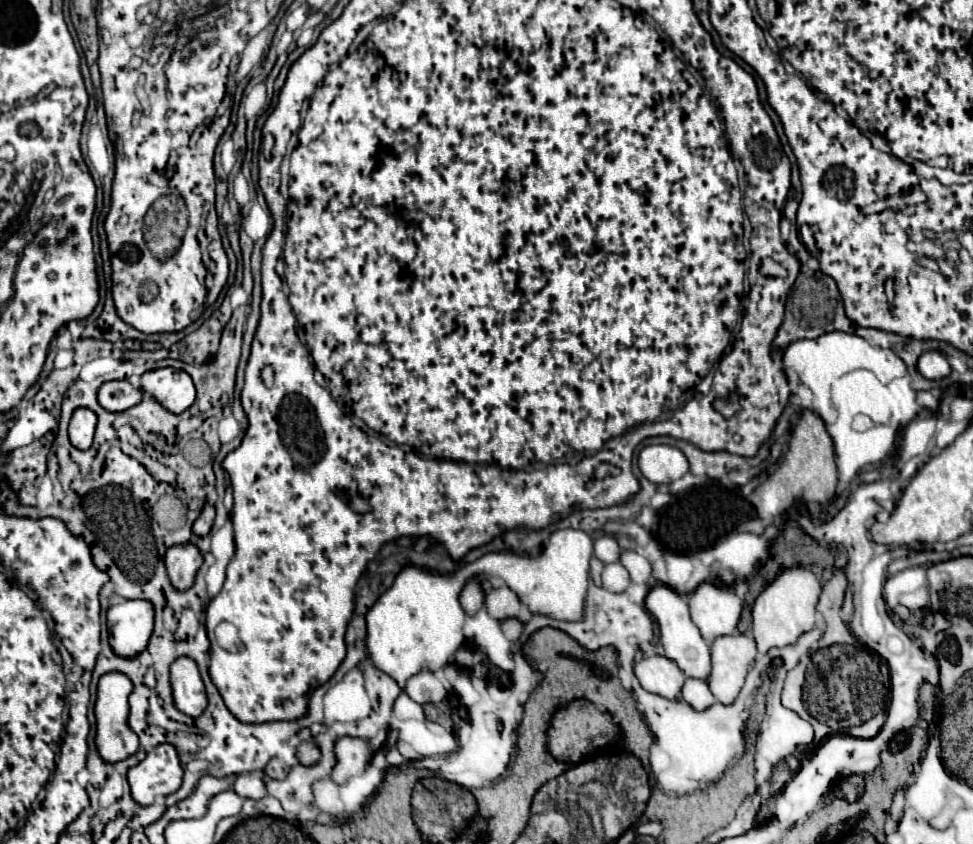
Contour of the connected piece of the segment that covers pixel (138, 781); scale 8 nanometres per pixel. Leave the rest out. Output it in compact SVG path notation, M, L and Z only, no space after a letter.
M170 743L156 745L146 757L128 771L132 797L140 805L150 805L154 797L174 793L182 783L182 765Z

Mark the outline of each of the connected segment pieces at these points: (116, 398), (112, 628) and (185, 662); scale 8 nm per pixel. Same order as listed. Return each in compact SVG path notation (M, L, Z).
M120 379L120 381L106 381L100 389L98 389L98 403L106 409L106 411L124 411L130 409L134 405L138 405L142 401L144 393L140 387L132 385L128 379Z
M126 599L108 609L108 633L114 653L132 657L146 649L154 627L154 605L146 599Z
M178 657L170 667L170 677L176 707L190 717L198 717L206 709L206 691L196 661Z

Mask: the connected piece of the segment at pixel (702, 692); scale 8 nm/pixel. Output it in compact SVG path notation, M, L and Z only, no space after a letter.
M686 679L684 687L682 687L682 699L698 711L702 711L702 709L710 707L712 703L716 703L712 691L708 689L706 681L702 681L702 679Z

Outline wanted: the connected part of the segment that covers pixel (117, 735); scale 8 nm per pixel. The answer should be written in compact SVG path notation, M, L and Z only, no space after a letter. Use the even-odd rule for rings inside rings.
M120 671L104 673L100 677L100 683L98 683L98 699L96 699L96 707L94 707L94 713L96 713L96 719L98 719L96 745L98 745L102 759L108 761L108 763L116 763L118 759L126 759L128 755L136 753L138 747L140 747L138 735L128 725L128 715L130 715L128 697L130 697L132 689L134 689L134 685L132 685L130 677L120 673Z

